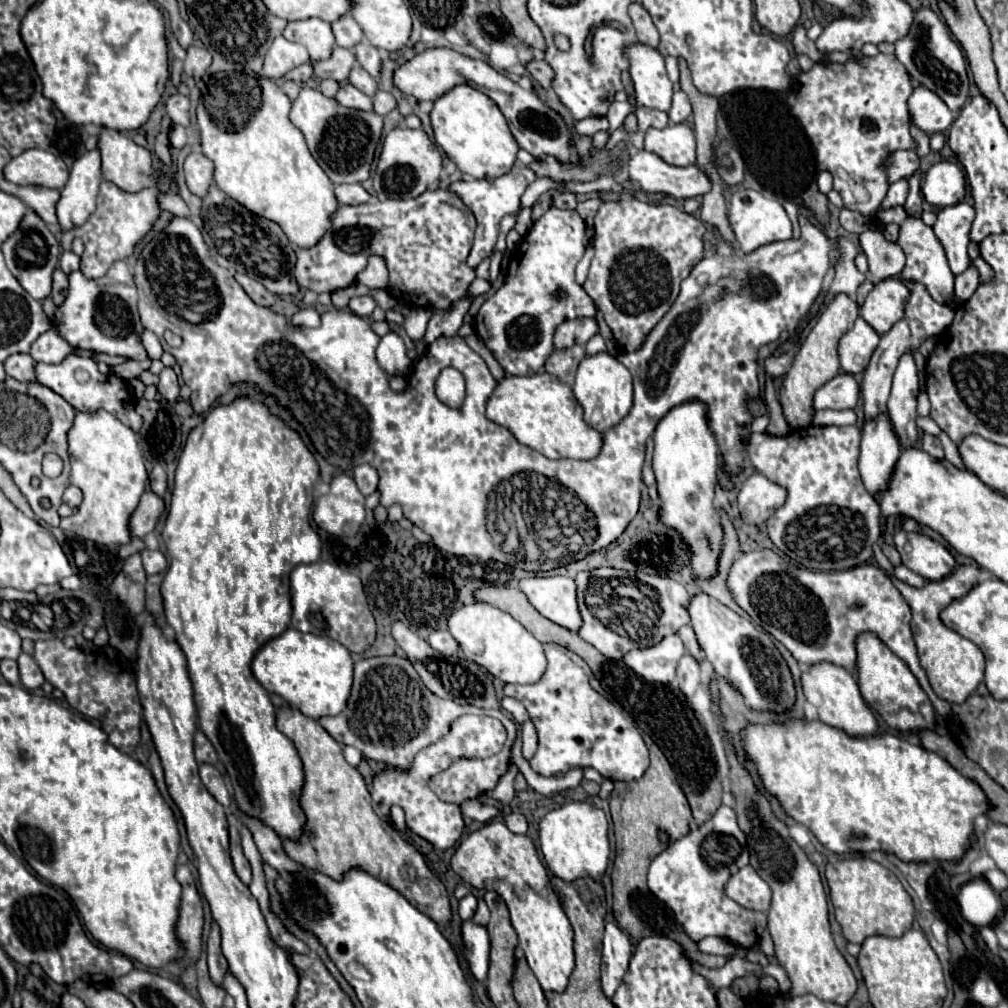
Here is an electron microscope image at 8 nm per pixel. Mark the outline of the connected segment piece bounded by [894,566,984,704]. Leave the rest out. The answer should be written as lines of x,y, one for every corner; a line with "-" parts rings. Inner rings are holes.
958,566
958,570
954,570
944,580
928,582
924,588
914,588
906,582
894,580
896,588
900,590
904,600
912,608
910,626
912,626
914,642
918,646
920,666
926,670
930,686
936,692
936,696
950,702
950,704
962,704
976,690
976,686
982,682
982,678
984,678
984,656
974,642
970,642
968,638
960,636
958,632
946,628
940,622
938,614
954,598
964,596
976,582
978,582
978,568
974,568
974,566

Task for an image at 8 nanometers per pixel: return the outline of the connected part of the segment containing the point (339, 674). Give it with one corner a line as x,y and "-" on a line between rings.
288,628
256,652
252,674
268,692
282,696
290,706
318,720
320,716
334,716
346,706
352,686
352,656
346,646
328,636
302,634
296,628

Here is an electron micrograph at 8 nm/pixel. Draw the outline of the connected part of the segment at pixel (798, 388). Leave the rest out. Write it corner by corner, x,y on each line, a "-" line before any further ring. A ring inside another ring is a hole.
846,294
834,296
834,300
826,306
826,310
820,314
816,326
812,328
812,332
804,340
804,344
798,350
796,358
792,360
792,366
790,366
790,370
786,372
786,376
782,380
780,404
784,408
784,416
788,420
788,424
794,430
810,426
810,420
812,420
812,414
814,414
814,410
812,410
812,396
814,396
814,392
822,384
826,384
828,380
832,380
834,376
840,374
836,346
838,346
840,336
854,326
856,318
858,318
858,304
856,304
856,300
852,300

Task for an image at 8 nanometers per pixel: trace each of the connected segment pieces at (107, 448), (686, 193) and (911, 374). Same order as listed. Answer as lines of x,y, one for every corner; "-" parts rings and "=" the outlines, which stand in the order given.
106,410
76,412
68,432
68,454
72,466
70,484
84,492
84,500
74,516
62,518
60,528
98,544
128,544
128,518
148,484
144,458
134,430
=
638,150
626,160
628,176
638,182
644,192
668,194
674,198
694,198
710,190
710,180
698,166
674,168
666,164
660,156
=
906,352
894,372
892,392
888,398
888,416
900,438
902,448
914,446
918,438
916,428
916,396
918,396
918,370
912,352

